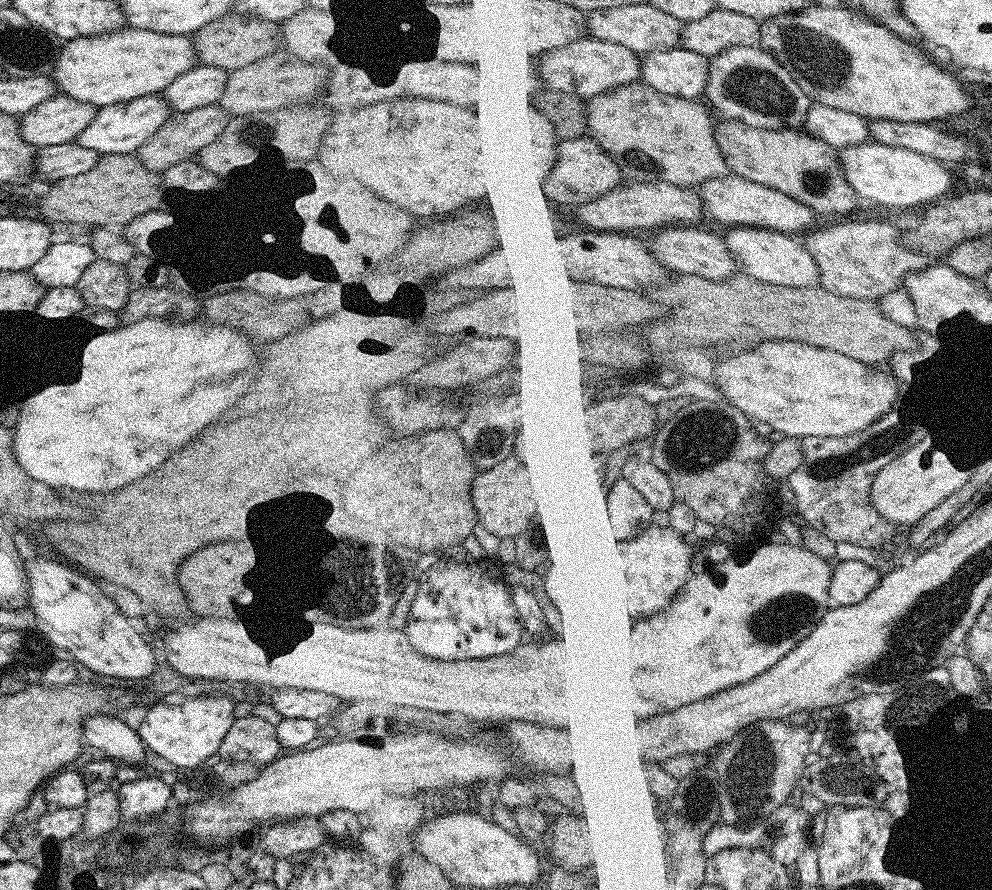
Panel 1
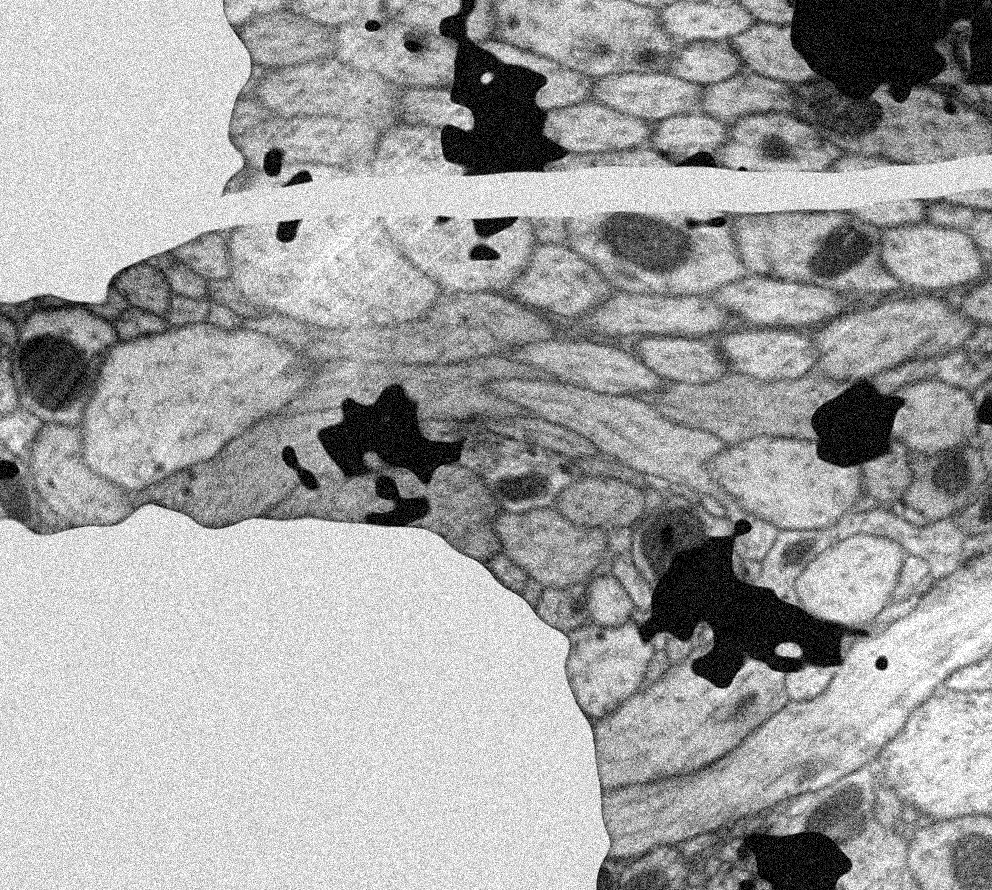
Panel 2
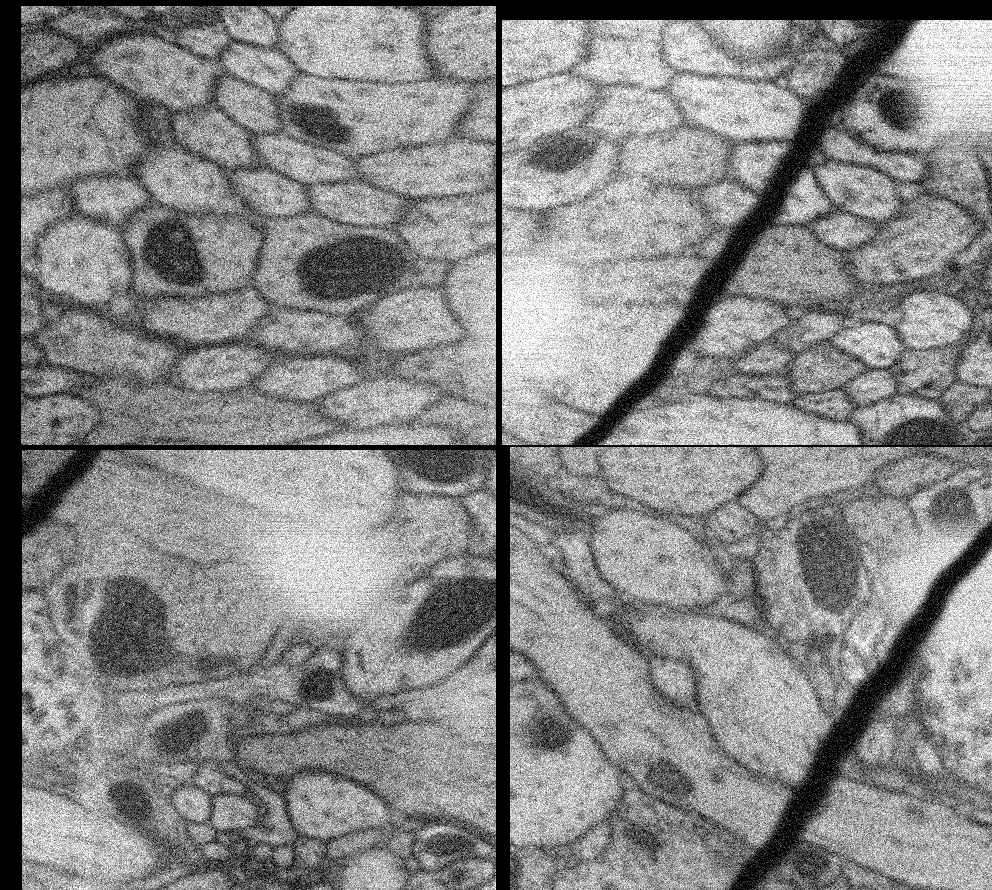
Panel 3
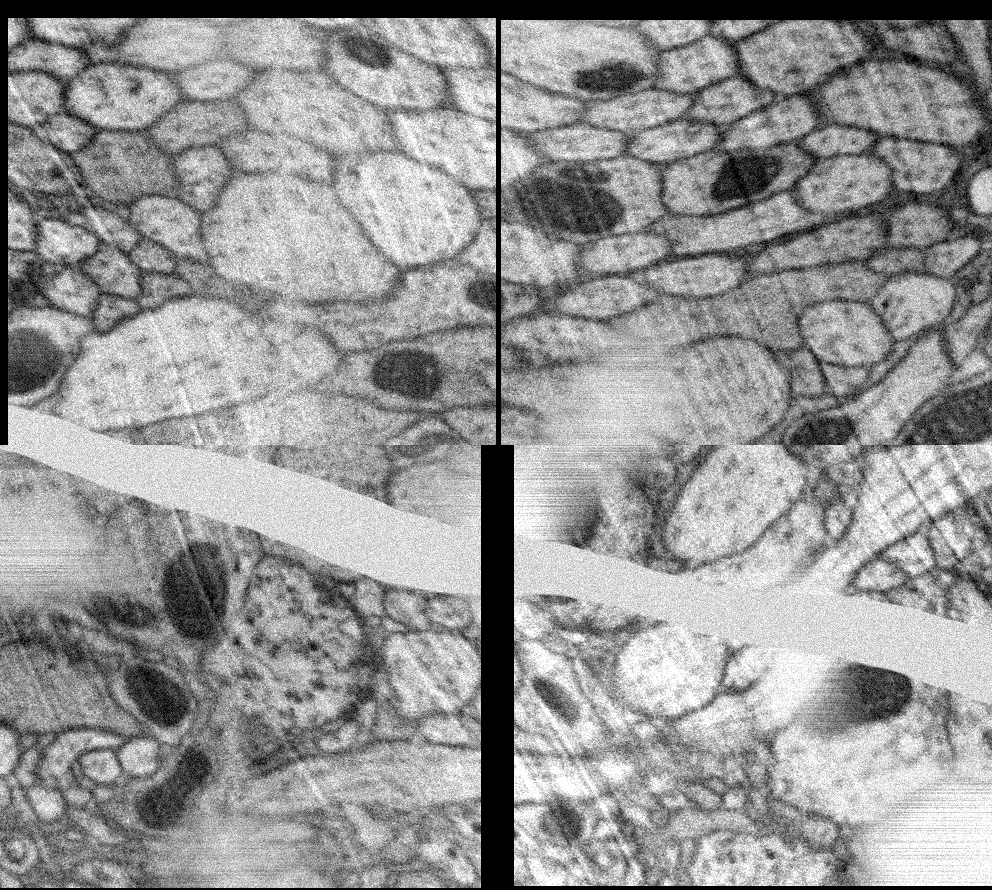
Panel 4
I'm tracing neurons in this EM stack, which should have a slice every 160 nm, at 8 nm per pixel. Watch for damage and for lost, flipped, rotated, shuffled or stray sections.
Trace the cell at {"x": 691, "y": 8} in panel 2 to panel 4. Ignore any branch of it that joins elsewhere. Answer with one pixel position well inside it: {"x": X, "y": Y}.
{"x": 672, "y": 31}

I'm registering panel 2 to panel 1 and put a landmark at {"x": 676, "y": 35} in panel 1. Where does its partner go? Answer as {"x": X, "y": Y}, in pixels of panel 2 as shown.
{"x": 655, "y": 100}

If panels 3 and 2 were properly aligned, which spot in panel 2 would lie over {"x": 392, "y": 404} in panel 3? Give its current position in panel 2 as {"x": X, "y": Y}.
{"x": 624, "y": 382}

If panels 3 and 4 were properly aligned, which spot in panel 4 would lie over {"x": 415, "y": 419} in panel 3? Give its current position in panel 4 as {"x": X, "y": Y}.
{"x": 478, "y": 347}

